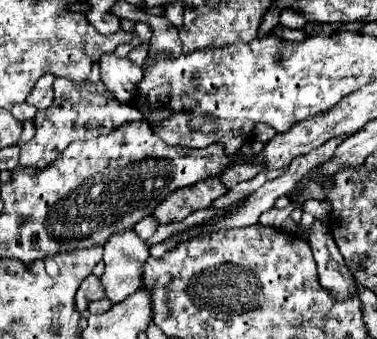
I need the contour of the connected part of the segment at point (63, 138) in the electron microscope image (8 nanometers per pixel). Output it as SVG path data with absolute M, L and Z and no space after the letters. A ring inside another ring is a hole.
M55 79L55 101L49 109L39 111L35 117L37 133L31 141L21 145L21 165L23 167L47 167L57 159L65 147L77 139L93 139L97 135L107 135L109 131L115 131L119 125L123 125L129 119L141 119L143 113L135 107L121 103L105 89L105 85L91 83L91 81L69 81L69 79ZM27 147L27 151L25 151Z

